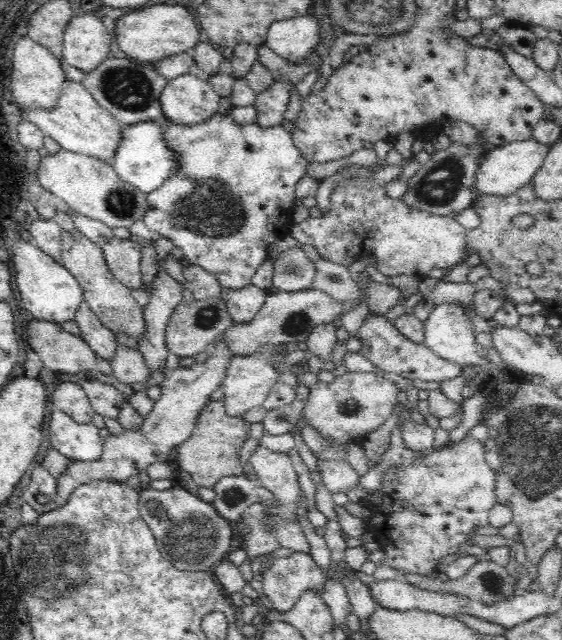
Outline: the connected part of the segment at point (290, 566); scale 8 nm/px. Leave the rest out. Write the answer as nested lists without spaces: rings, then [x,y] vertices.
[[[293,552],[289,557],[281,557],[281,559],[275,559],[272,566],[263,571],[261,574],[263,591],[271,601],[271,605],[279,611],[279,613],[287,613],[293,609],[293,605],[299,601],[299,597],[305,593],[305,591],[316,591],[316,593],[322,593],[325,589],[325,581],[327,579],[336,579],[337,581],[343,581],[343,577],[350,573],[350,577],[357,577],[359,570],[352,570],[347,566],[346,562],[337,564],[330,564],[330,568],[323,570],[319,567],[319,564],[315,562],[313,556],[309,553]]]

